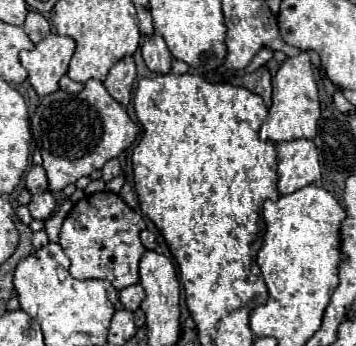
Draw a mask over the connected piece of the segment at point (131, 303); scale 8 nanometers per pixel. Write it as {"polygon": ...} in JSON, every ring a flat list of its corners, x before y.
{"polygon":[[134,284,134,286,128,286,128,288,124,288,120,292,120,302,124,304,126,310,134,312,134,310,140,308,140,302,144,300,144,296,146,296,144,294,144,288,140,284]]}

